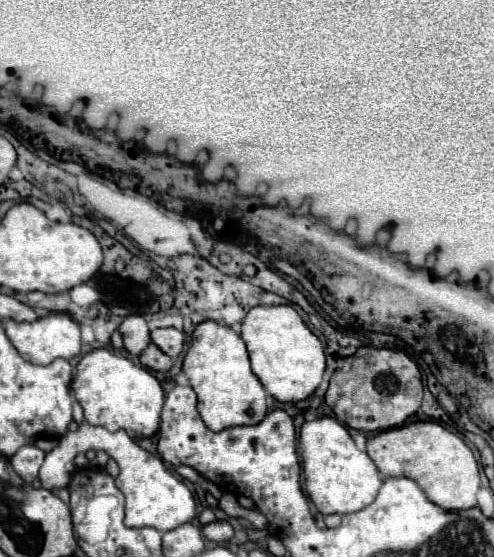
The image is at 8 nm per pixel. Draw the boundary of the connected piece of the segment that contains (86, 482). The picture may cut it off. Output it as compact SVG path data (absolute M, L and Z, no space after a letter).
M92 468L80 470L72 476L72 482L68 486L70 490L70 510L72 510L72 520L80 522L84 516L86 502L98 494L114 494L122 500L120 490L114 486L114 478L110 478L104 472L96 472Z

